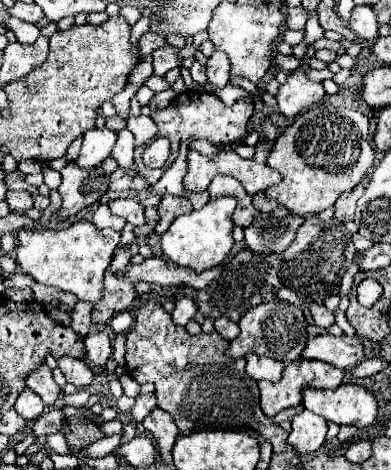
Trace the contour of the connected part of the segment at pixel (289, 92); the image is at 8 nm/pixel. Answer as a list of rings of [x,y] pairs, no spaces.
[[[294,70],[288,74],[288,80],[278,88],[276,100],[278,110],[286,118],[294,118],[310,104],[316,104],[324,96],[324,88],[320,82],[310,82],[302,70]]]

